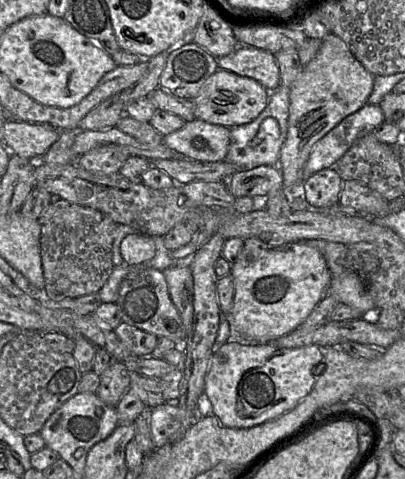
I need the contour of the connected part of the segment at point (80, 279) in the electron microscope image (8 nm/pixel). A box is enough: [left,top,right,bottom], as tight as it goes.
[38,198,118,299]

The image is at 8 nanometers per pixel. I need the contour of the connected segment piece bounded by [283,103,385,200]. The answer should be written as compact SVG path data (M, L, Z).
M366 103L355 113L344 118L338 125L331 129L324 137L322 137L312 148L310 156L303 168L304 181L294 183L290 187L283 187L284 193L288 199L295 199L304 194L304 182L314 173L333 167L335 163L347 152L353 143L362 135L373 132L376 127L385 121L385 117L381 107L377 104Z

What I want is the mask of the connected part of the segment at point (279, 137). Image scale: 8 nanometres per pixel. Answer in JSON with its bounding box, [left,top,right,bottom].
[223,84,290,170]

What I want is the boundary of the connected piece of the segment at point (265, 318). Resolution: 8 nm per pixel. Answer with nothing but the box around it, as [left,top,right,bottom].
[229,238,332,344]

